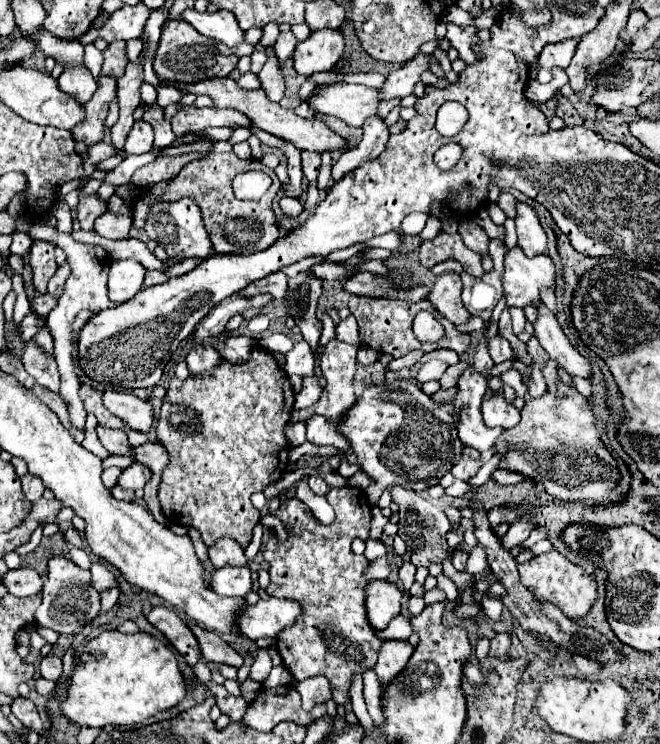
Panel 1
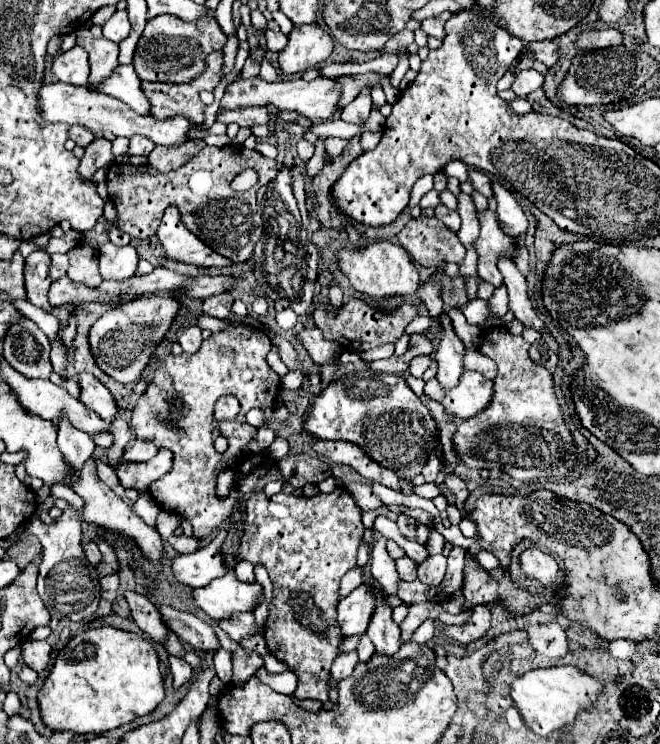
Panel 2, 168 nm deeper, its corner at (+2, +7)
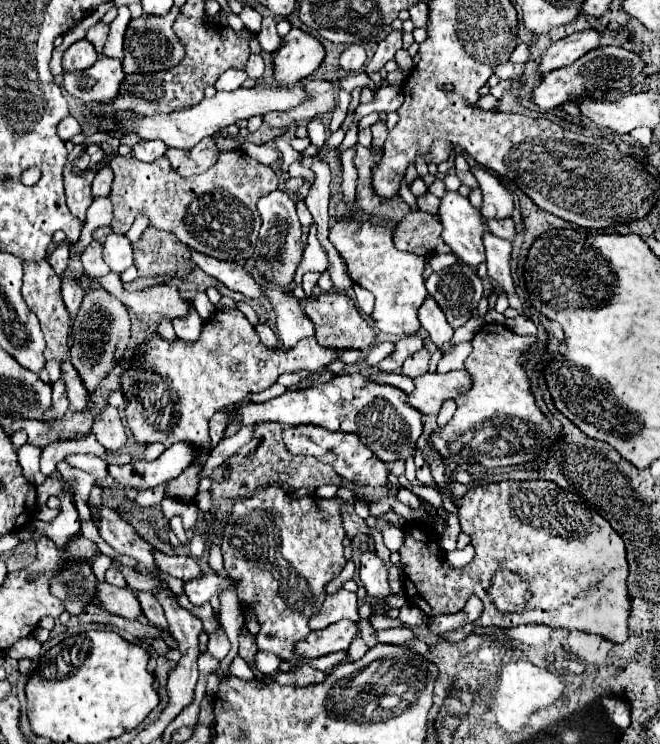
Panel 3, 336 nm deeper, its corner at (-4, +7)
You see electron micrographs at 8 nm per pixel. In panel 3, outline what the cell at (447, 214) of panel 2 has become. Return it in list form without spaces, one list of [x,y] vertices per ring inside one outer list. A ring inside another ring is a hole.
[[[425,194],[423,198],[417,198],[417,204],[419,204],[421,210],[431,212],[431,214],[437,216],[437,212],[439,212],[439,204],[441,204],[441,198],[437,198],[437,196],[433,196],[433,194]]]

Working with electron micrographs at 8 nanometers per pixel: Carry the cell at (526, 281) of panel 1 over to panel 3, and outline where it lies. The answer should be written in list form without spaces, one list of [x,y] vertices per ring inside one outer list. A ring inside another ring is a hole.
[[[445,192],[439,206],[443,240],[469,266],[485,262],[483,232],[491,232],[481,210],[457,192]]]

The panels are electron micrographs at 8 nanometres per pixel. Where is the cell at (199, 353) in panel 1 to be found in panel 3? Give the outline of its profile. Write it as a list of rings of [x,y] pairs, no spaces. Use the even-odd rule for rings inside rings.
[[[191,312],[187,318],[175,318],[171,324],[173,324],[177,336],[187,342],[195,342],[203,328],[203,320],[199,318],[197,312]]]

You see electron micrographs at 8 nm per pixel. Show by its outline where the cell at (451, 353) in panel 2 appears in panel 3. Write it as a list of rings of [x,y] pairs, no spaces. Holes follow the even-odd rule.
[[[429,296],[425,300],[425,304],[419,308],[419,322],[421,326],[429,332],[431,336],[431,342],[443,352],[443,354],[449,354],[453,352],[453,344],[451,344],[451,338],[453,338],[453,328],[447,324],[447,318],[443,316],[441,308],[435,304],[435,300]]]

